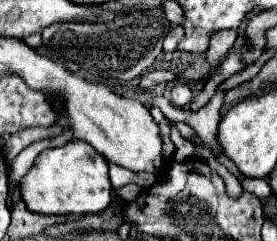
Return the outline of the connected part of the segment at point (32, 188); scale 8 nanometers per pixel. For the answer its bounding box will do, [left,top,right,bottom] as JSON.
[22,140,114,214]

